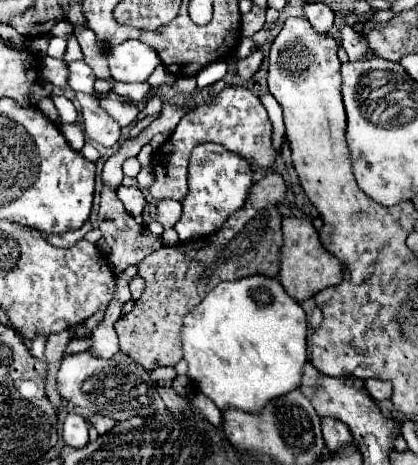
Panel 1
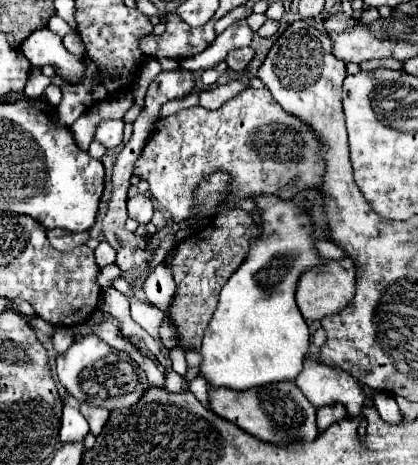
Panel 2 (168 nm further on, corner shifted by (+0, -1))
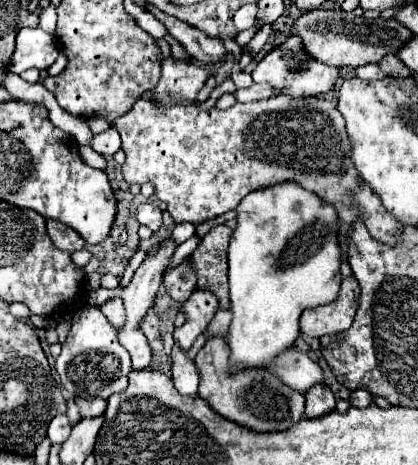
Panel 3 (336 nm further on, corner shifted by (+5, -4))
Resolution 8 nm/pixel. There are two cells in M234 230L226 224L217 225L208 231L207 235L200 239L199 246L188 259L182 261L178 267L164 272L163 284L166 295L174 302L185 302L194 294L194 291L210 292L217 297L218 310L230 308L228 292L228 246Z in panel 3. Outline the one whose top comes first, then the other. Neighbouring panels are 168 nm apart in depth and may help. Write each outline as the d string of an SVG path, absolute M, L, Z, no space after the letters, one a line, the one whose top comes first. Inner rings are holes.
M217 225L200 239L190 259L196 276L196 290L217 297L218 310L230 308L228 292L228 246L234 230Z
M185 259L178 267L164 272L162 282L167 296L174 302L185 302L196 291L196 276L190 267L190 259Z

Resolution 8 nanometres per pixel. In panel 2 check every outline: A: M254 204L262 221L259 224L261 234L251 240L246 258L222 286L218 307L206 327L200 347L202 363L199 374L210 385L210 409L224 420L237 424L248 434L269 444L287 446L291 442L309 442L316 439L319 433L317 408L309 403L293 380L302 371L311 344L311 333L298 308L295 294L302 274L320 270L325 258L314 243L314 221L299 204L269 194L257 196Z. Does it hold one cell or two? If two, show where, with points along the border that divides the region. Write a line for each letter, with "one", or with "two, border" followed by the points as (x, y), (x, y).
A: two, border (292, 380), (268, 382), (243, 390), (210, 386)

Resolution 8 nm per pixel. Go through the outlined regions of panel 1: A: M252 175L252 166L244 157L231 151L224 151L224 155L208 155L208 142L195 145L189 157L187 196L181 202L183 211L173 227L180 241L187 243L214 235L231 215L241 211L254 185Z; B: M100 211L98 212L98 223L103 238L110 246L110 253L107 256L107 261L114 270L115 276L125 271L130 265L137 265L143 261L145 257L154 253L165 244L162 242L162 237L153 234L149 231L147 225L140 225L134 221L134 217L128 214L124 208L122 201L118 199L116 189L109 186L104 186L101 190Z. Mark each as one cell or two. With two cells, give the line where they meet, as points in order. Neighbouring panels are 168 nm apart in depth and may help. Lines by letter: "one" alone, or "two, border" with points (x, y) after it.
A: one
B: one

